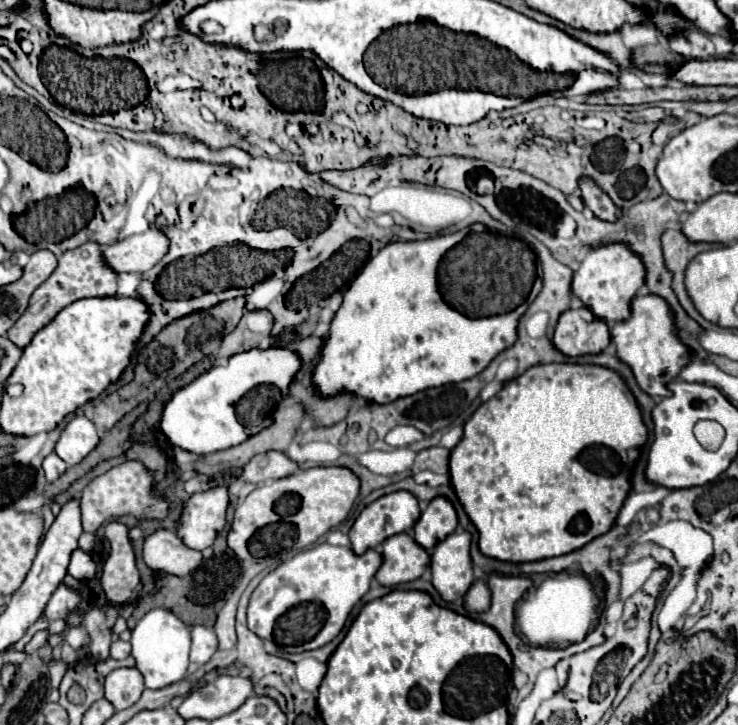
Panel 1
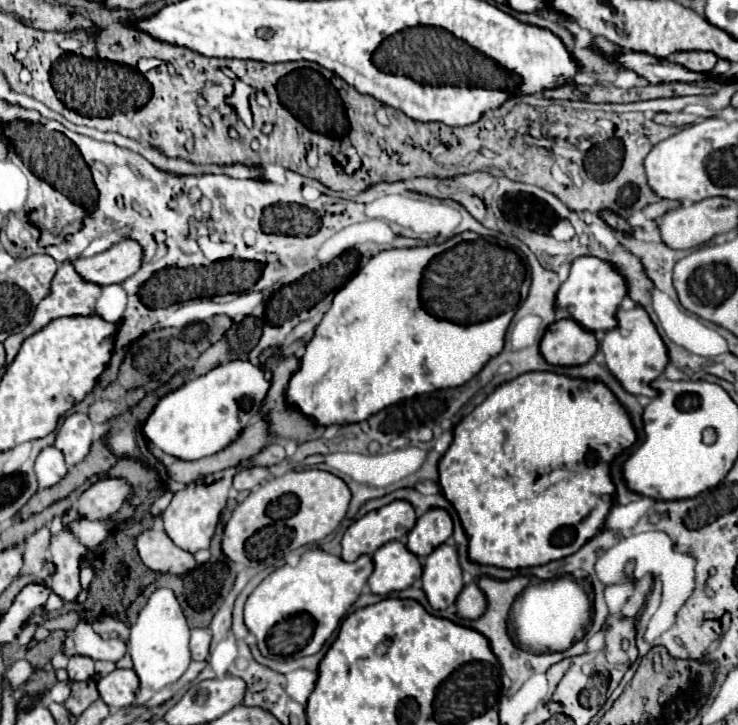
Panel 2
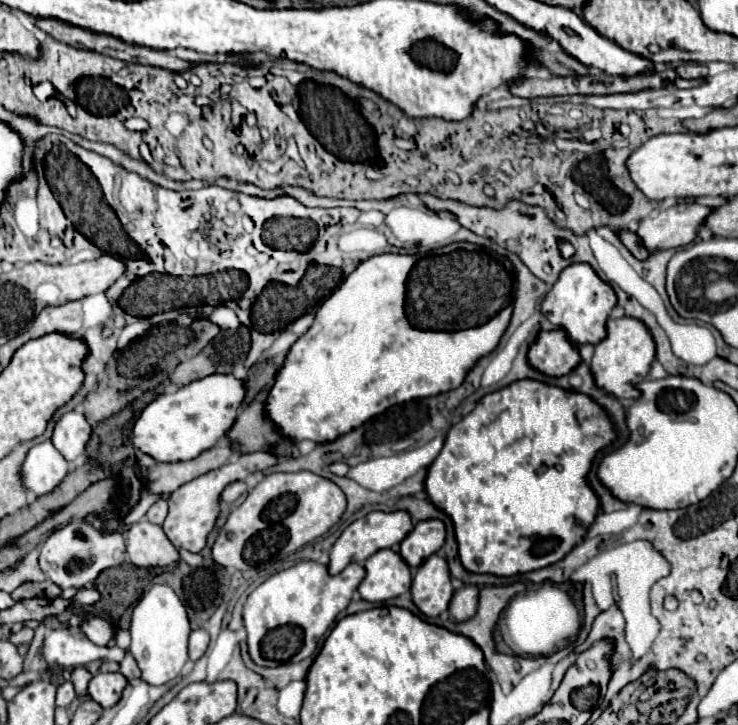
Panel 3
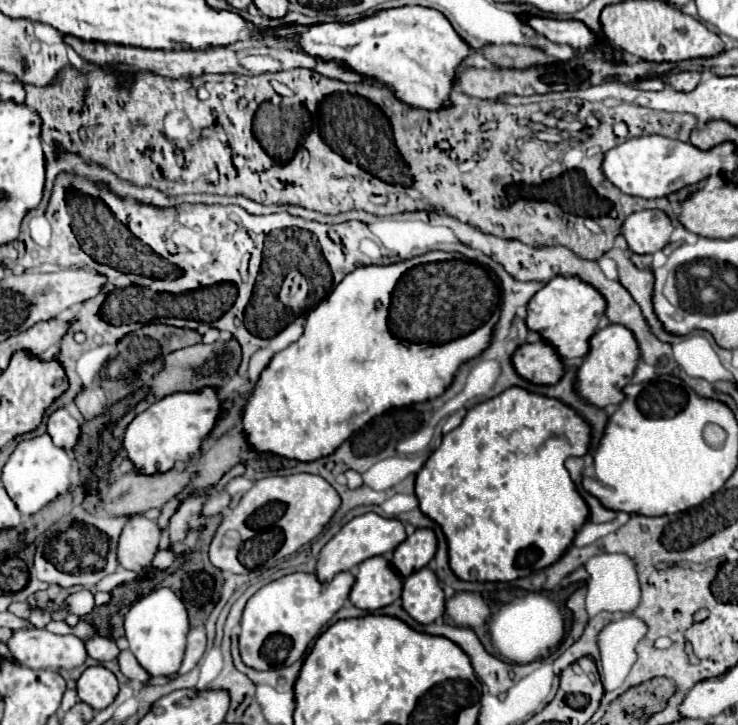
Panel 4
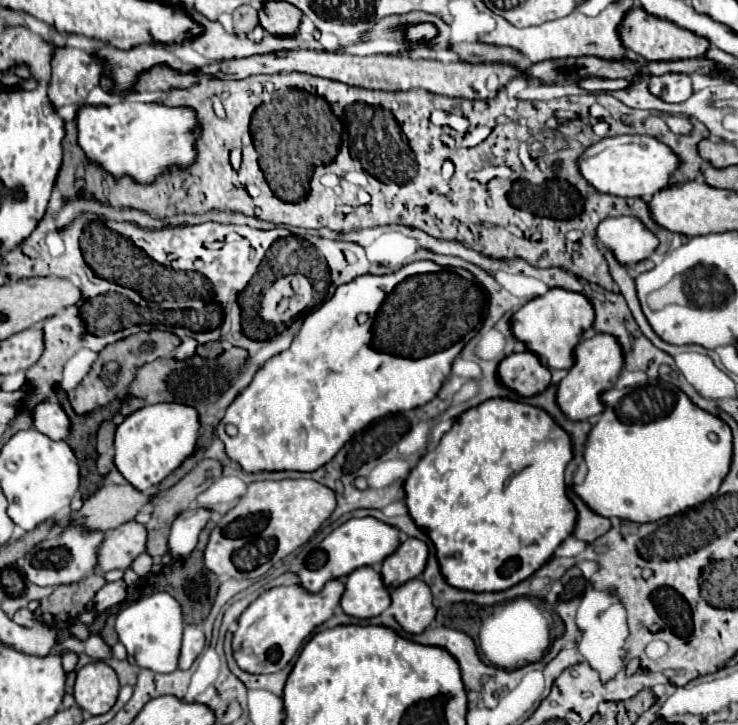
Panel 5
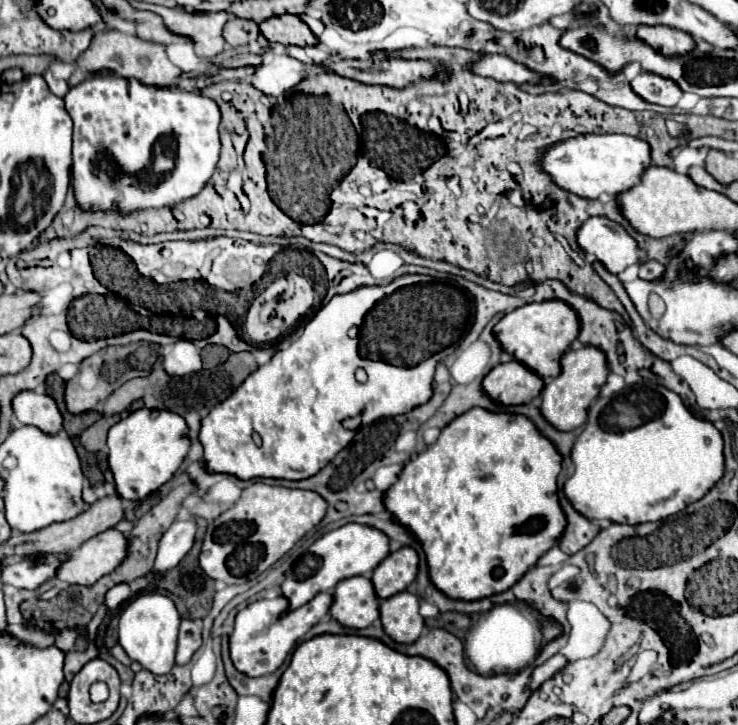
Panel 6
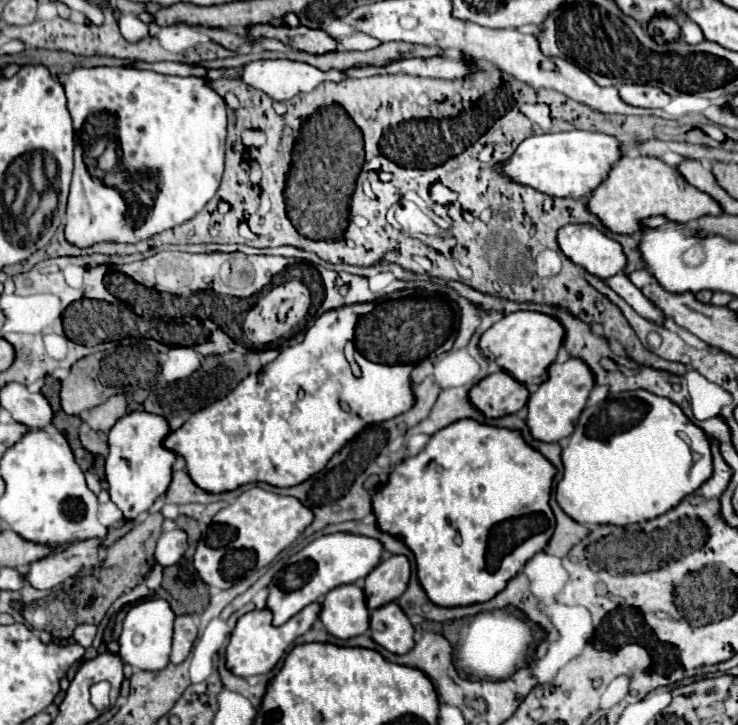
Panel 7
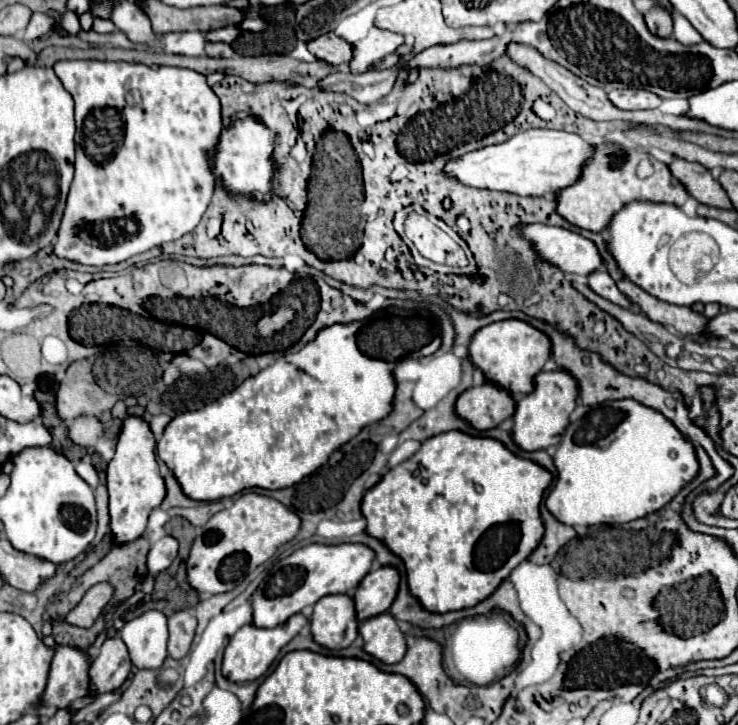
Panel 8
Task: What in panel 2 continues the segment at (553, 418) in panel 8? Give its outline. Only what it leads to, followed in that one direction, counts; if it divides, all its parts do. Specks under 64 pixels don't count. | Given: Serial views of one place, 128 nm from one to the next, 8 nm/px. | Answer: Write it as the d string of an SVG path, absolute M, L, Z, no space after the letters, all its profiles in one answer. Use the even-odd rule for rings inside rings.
M634 306L632 310L618 310L616 314L618 326L608 330L604 340L600 342L600 350L606 356L606 366L608 370L620 380L620 384L630 392L630 394L642 394L642 396L658 396L658 390L654 390L650 384L662 376L664 368L670 362L668 348L664 340L660 338L654 322L650 320L648 312L642 306Z

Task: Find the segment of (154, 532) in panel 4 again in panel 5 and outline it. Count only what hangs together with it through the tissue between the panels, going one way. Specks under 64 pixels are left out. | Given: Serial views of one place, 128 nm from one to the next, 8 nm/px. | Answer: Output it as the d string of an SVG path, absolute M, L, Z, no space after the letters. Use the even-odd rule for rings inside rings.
M130 520L118 528L106 532L106 538L98 552L98 568L100 570L126 570L134 558L144 554L146 550L146 526Z

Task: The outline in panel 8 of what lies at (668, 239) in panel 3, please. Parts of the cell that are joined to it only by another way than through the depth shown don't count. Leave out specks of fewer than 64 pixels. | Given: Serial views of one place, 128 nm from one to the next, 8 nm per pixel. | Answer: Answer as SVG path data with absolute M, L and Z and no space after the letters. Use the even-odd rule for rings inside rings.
M526 224L522 232L534 244L538 256L562 272L588 276L604 264L596 244L578 232L544 224Z

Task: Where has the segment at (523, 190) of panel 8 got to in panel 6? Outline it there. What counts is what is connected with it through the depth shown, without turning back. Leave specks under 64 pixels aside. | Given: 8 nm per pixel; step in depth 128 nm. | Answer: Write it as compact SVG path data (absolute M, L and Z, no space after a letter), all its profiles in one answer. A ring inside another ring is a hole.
M584 134L554 144L542 160L544 172L568 192L576 192L584 198L600 198L602 194L618 196L636 184L652 164L650 144L642 138L628 134Z

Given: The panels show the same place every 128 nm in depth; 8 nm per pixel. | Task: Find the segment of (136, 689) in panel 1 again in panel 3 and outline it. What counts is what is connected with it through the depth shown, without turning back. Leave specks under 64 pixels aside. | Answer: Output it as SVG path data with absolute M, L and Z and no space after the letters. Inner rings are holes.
M108 672L108 674L96 674L92 680L90 680L90 686L88 686L88 694L92 700L96 700L102 708L112 708L124 688L128 686L128 680L120 674L120 672Z

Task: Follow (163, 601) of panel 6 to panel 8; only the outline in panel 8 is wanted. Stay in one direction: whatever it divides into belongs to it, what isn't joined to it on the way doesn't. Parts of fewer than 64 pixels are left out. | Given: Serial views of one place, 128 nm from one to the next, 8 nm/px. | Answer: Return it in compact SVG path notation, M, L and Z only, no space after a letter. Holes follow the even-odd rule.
M160 610L140 614L124 624L122 632L130 632L130 660L136 668L156 670L166 660L168 624Z

